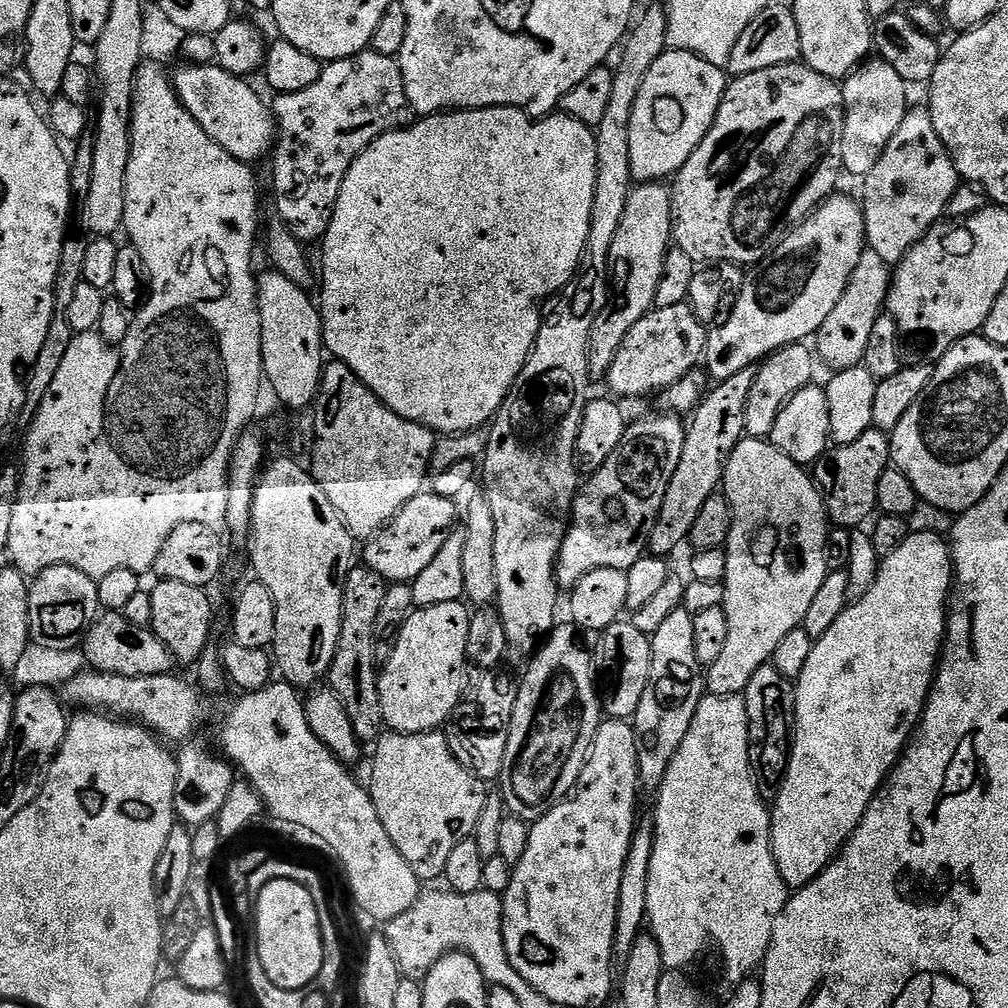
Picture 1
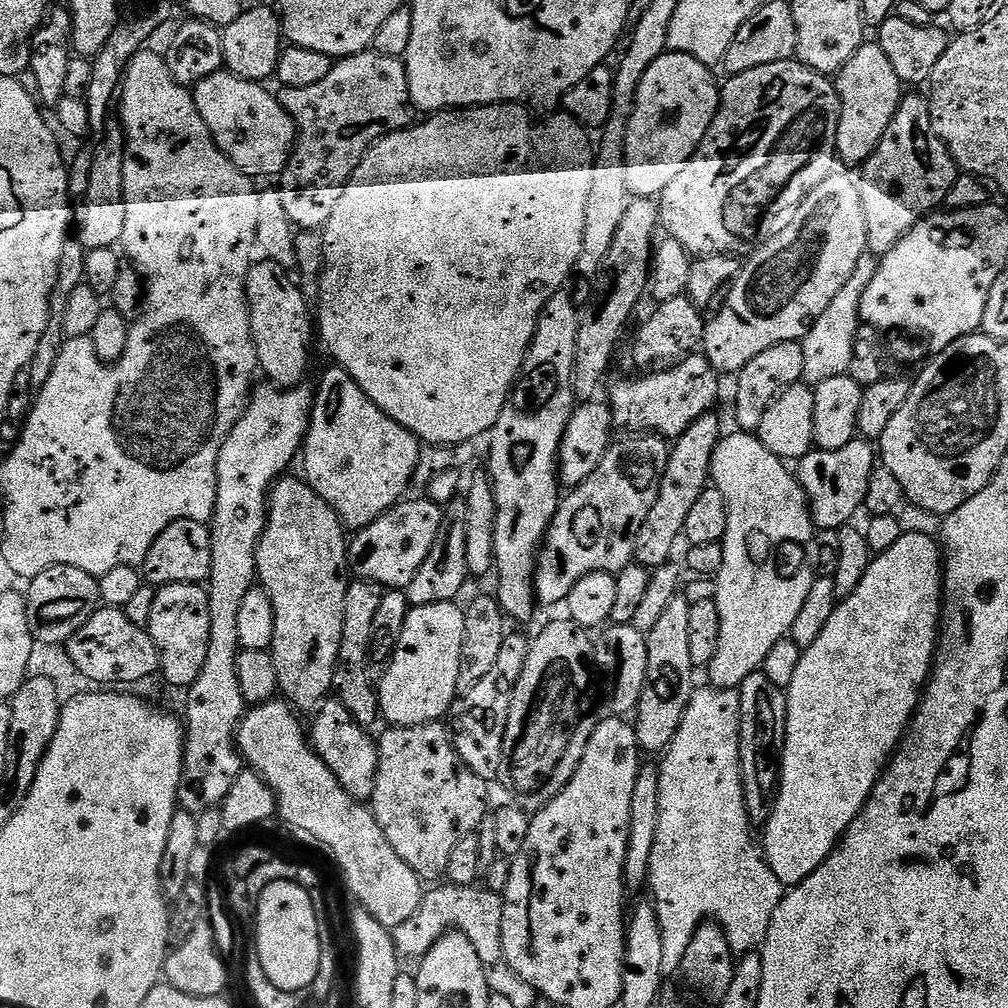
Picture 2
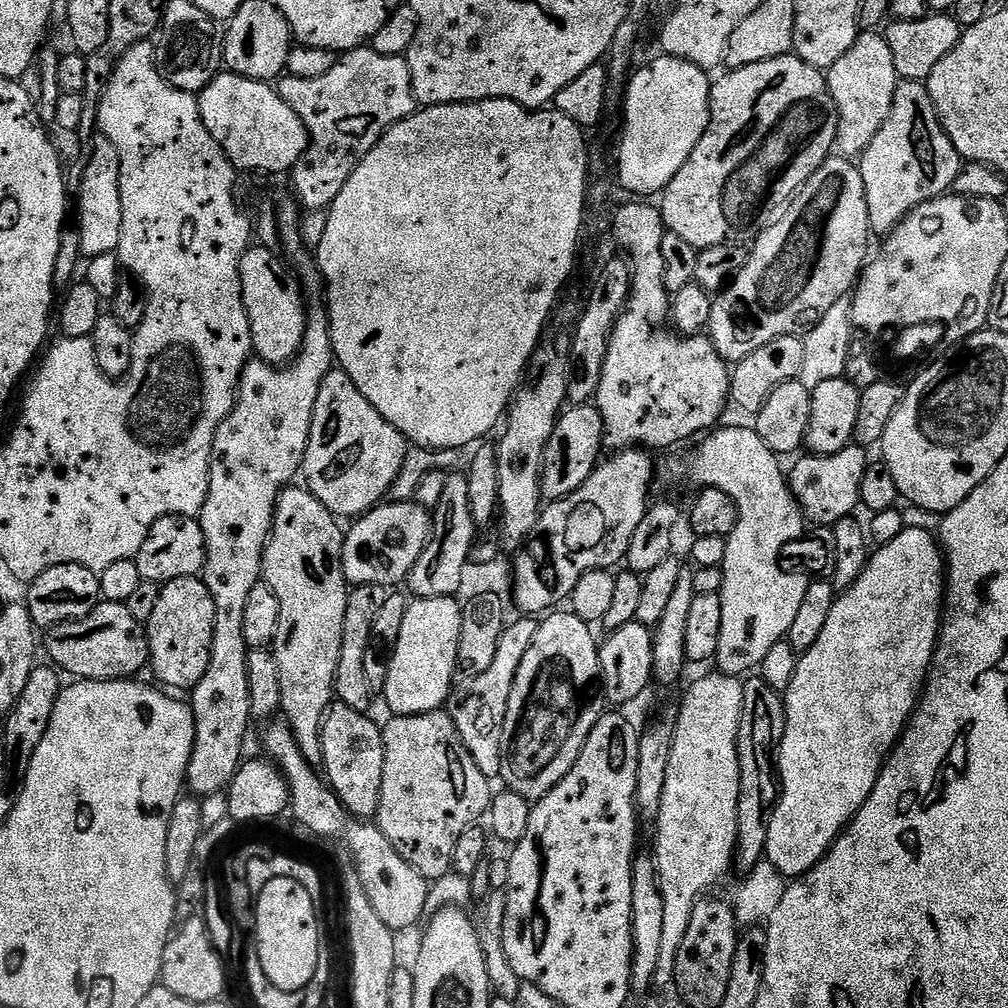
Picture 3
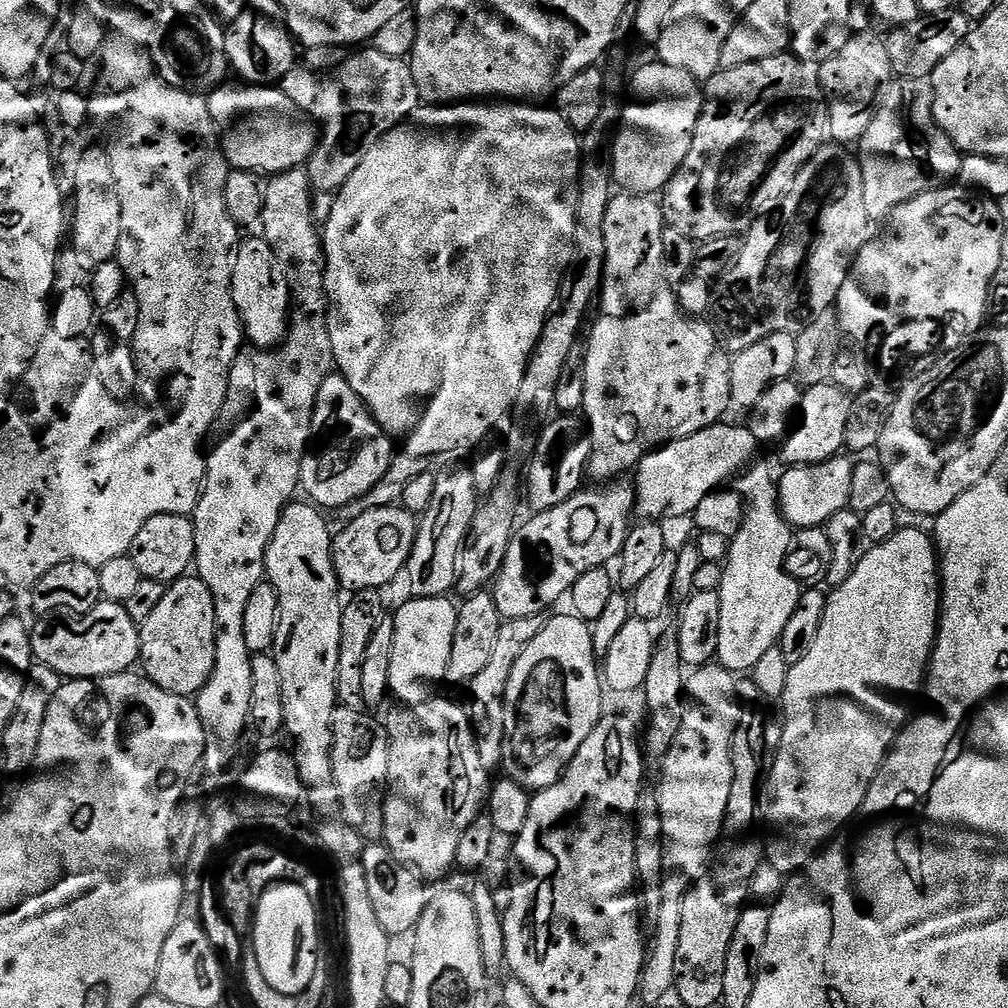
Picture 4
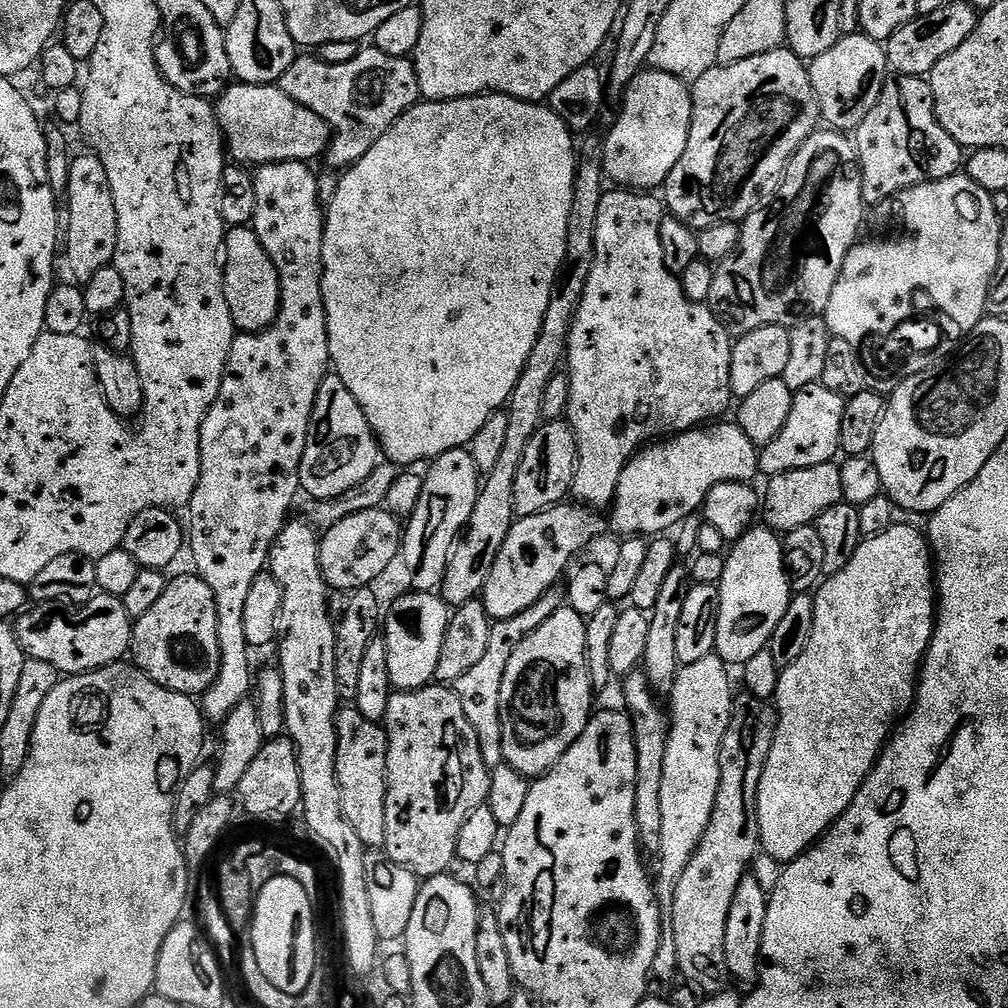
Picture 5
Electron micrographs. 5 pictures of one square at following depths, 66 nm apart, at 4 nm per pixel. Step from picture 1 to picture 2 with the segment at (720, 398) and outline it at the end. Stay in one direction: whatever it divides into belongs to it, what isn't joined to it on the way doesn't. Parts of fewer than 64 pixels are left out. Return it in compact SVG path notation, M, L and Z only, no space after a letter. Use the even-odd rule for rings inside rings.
M710 411L698 418L681 436L675 437L671 445L668 465L658 490L658 502L654 502L650 518L646 518L646 522L642 522L642 530L638 530L634 560L643 568L655 570L673 559L672 551L676 548L676 539L679 541L684 535L686 518L694 502L698 502L698 497L709 487L712 456L722 439L720 420L716 415L715 411Z

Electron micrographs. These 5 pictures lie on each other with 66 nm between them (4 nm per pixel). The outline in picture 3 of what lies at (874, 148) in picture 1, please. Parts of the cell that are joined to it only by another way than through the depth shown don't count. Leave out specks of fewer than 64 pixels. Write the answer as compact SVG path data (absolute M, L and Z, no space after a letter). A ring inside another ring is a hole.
M876 30L861 31L854 46L850 46L850 50L846 50L846 54L842 54L842 58L838 58L838 62L834 62L834 66L827 69L826 79L838 118L836 148L839 155L845 158L859 158L864 155L866 146L870 146L870 142L874 142L874 134L878 134L878 130L882 130L882 122L886 122L886 118L890 114L890 106L894 106L898 77L894 70L894 54L890 54L887 39Z

